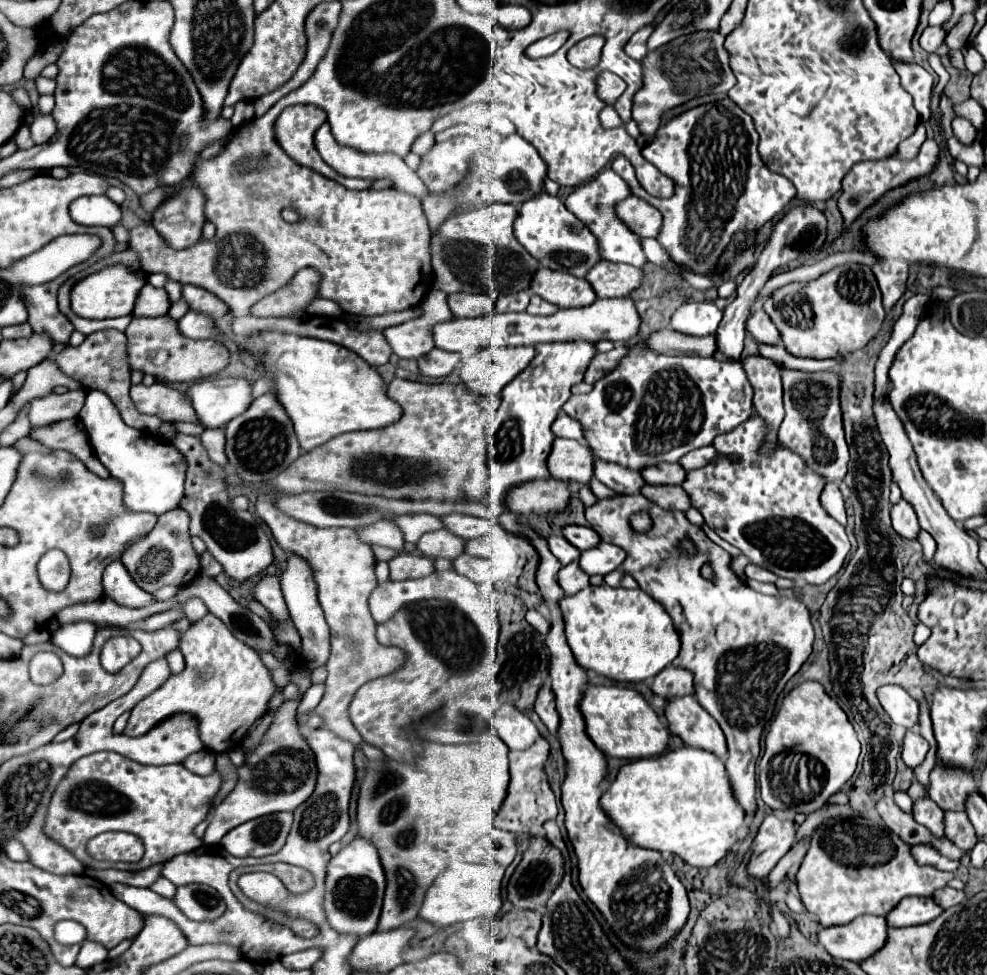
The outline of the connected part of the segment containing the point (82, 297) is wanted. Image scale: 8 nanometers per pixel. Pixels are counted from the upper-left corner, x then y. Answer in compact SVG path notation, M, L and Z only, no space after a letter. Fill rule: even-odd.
M105 268L93 276L87 276L73 288L73 310L79 312L79 316L89 316L93 320L103 320L103 318L117 318L117 316L127 316L133 312L135 298L139 290L143 288L145 278L133 276L131 272L125 272L123 268Z

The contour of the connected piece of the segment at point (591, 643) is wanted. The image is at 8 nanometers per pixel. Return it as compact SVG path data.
M607 584L587 586L573 596L565 596L559 606L565 620L565 636L577 664L581 664L587 670L595 670L597 674L603 674L611 680L635 684L645 678L657 676L665 666L669 666L675 660L679 652L679 634L673 626L671 616L657 600L653 600L639 588L627 590L627 588L611 588Z

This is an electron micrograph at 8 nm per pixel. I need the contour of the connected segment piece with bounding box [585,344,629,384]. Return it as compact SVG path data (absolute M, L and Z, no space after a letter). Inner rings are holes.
M619 344L617 348L613 348L613 350L607 352L607 354L595 354L593 360L591 360L591 364L589 364L589 368L587 368L587 372L585 372L585 382L587 382L587 384L595 384L595 382L597 382L601 376L605 376L623 356L627 356L627 350L629 350L629 346Z

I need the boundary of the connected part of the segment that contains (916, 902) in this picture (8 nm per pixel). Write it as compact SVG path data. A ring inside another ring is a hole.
M909 896L909 898L901 900L901 904L897 904L897 908L893 908L893 912L889 912L887 920L889 920L891 928L919 926L919 924L927 924L927 922L935 920L941 912L943 912L943 908L933 898Z

